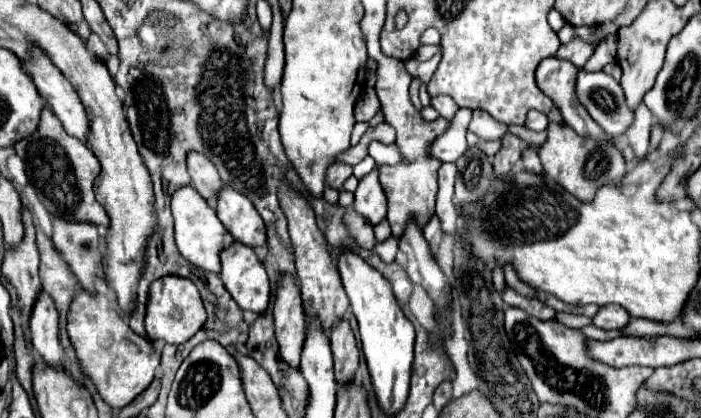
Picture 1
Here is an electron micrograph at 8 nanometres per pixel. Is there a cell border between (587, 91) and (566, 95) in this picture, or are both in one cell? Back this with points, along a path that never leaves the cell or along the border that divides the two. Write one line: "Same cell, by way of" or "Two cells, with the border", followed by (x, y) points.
Two cells, with the border (579, 69), (576, 82), (577, 97), (585, 106), (585, 109), (588, 109), (589, 115), (613, 139)

